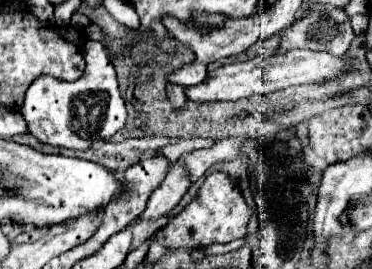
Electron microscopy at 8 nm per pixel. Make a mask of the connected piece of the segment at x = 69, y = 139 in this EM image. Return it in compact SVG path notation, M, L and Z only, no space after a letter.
M88 40L84 44L84 60L86 70L76 82L42 76L28 86L20 112L28 122L30 134L34 134L40 142L60 148L86 150L96 140L106 140L124 126L126 106L120 96L116 70L106 48L100 42Z

